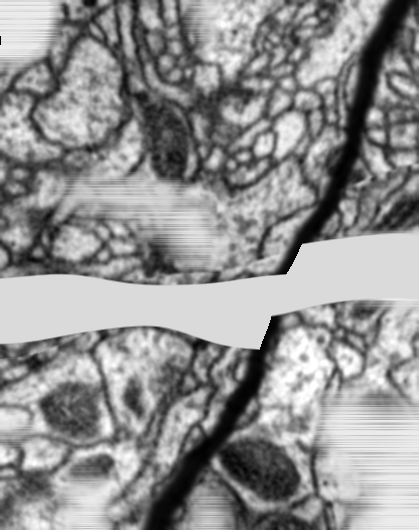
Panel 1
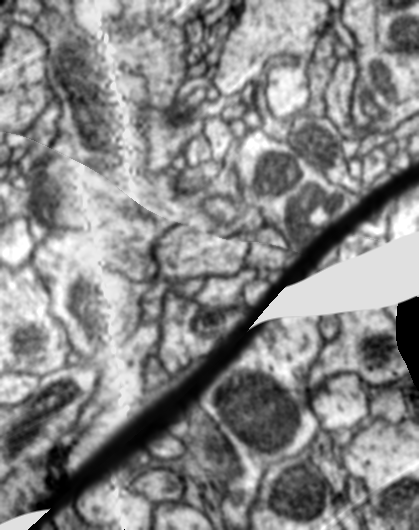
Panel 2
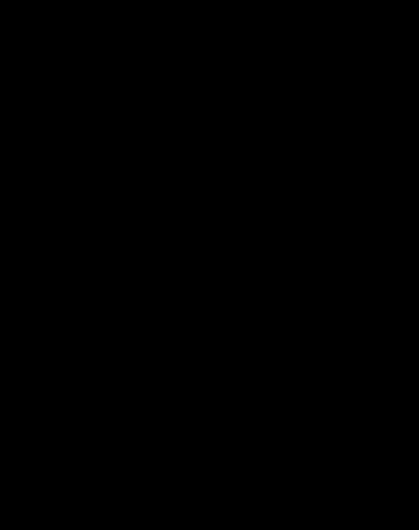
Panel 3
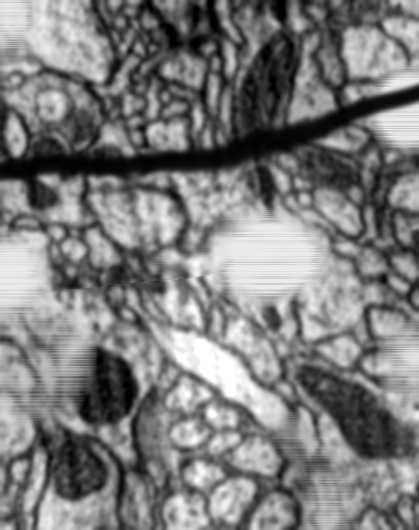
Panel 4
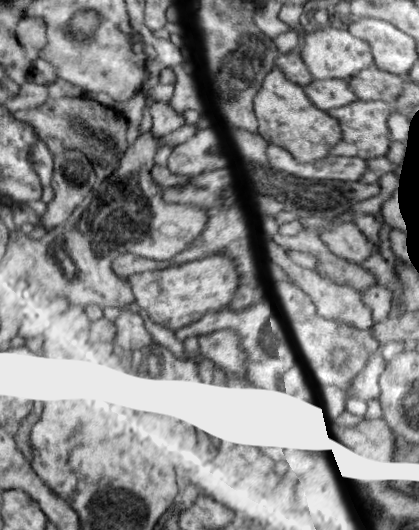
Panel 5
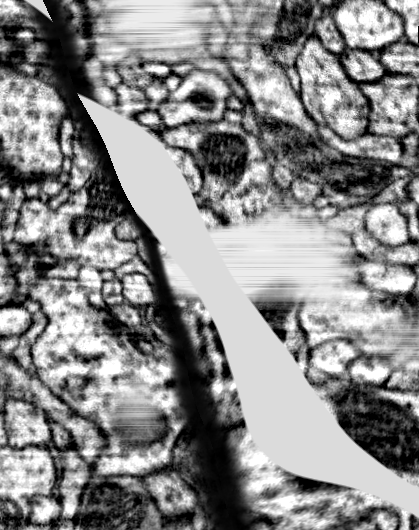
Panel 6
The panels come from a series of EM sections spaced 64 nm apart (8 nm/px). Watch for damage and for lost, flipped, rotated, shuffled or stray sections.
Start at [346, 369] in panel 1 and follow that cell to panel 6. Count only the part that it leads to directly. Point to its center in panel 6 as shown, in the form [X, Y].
[12, 321]

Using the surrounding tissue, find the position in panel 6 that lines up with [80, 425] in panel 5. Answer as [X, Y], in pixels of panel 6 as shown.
[83, 342]

